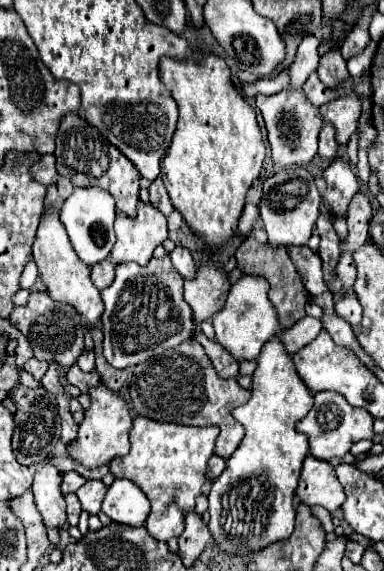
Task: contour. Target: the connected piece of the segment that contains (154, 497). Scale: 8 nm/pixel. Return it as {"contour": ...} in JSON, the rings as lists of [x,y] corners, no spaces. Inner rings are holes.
{"contour":[[[134,418],[134,426],[130,430],[130,442],[132,448],[126,456],[114,458],[110,462],[110,472],[116,478],[128,478],[132,480],[150,500],[152,510],[146,520],[146,530],[150,532],[152,538],[156,540],[170,540],[172,536],[180,536],[184,530],[184,514],[186,510],[196,506],[196,498],[202,494],[204,484],[208,484],[208,460],[214,454],[214,442],[218,436],[216,426],[206,426],[206,428],[192,428],[192,426],[180,426],[180,424],[166,424],[166,422],[152,422],[148,418]]]}

